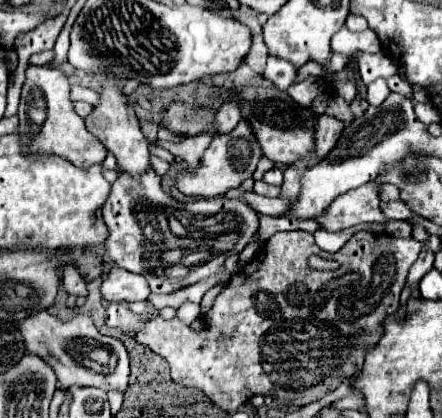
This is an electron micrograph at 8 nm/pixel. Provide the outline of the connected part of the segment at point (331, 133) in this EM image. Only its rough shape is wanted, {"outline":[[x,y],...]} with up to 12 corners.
{"outline":[[318,116],[318,154],[324,158],[338,140],[342,120]]}

